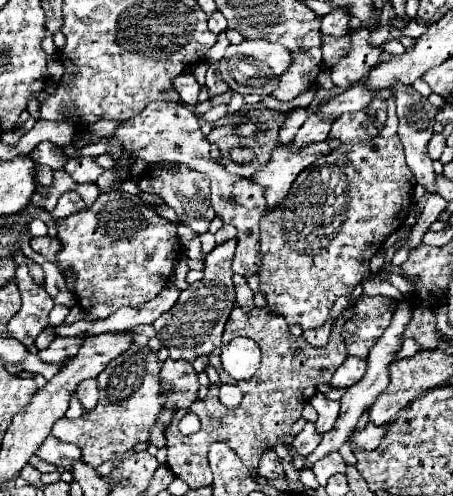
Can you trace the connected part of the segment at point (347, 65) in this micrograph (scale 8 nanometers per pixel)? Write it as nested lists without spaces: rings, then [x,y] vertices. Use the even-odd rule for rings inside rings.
[[[359,29],[352,33],[350,55],[344,57],[330,73],[336,87],[348,89],[348,87],[360,83],[362,79],[366,79],[370,69],[380,63],[382,49],[370,47],[370,33],[369,29]]]

